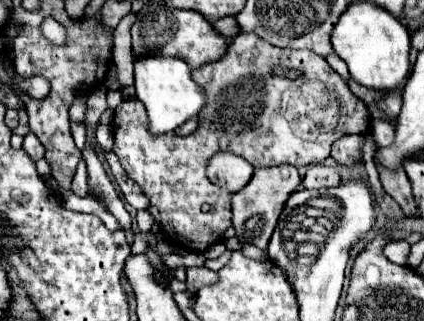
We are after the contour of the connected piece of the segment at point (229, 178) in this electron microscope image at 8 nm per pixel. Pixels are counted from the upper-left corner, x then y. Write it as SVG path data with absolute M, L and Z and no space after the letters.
M215 153L207 165L209 181L231 193L241 191L249 183L253 171L255 167L235 153Z

